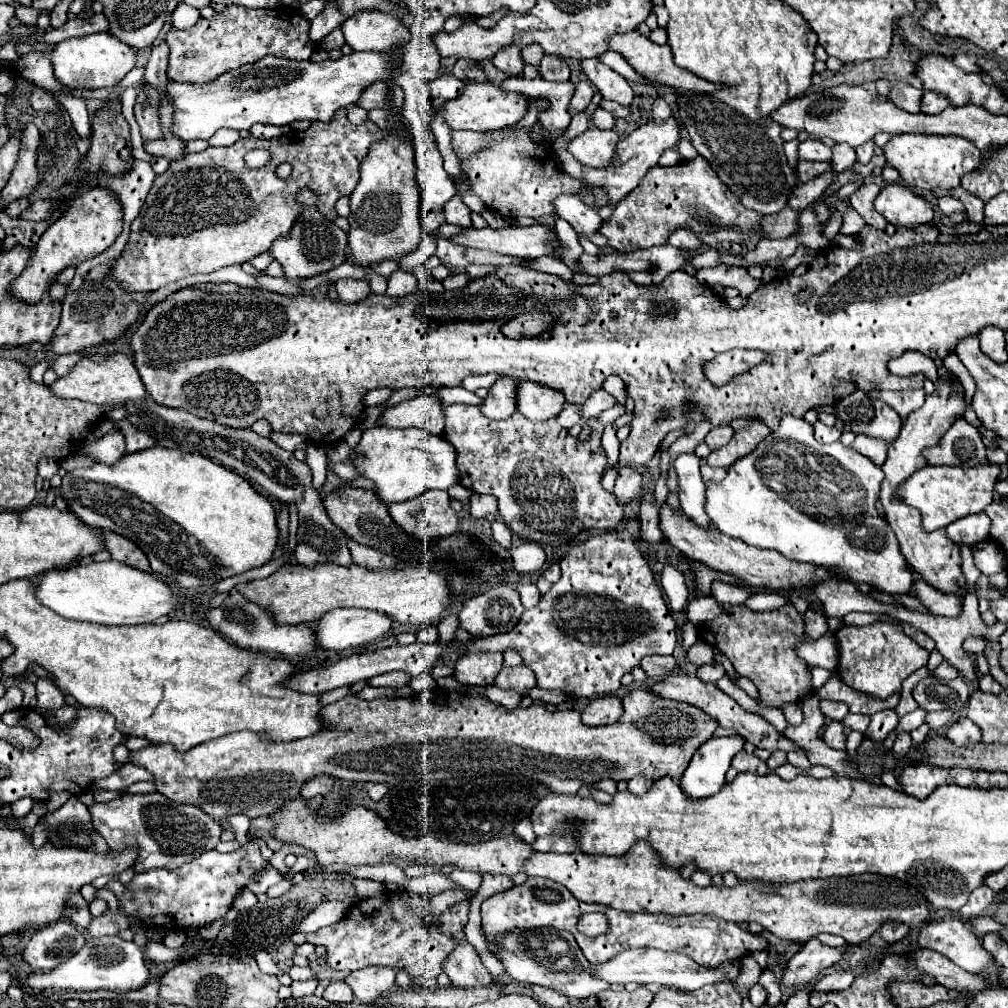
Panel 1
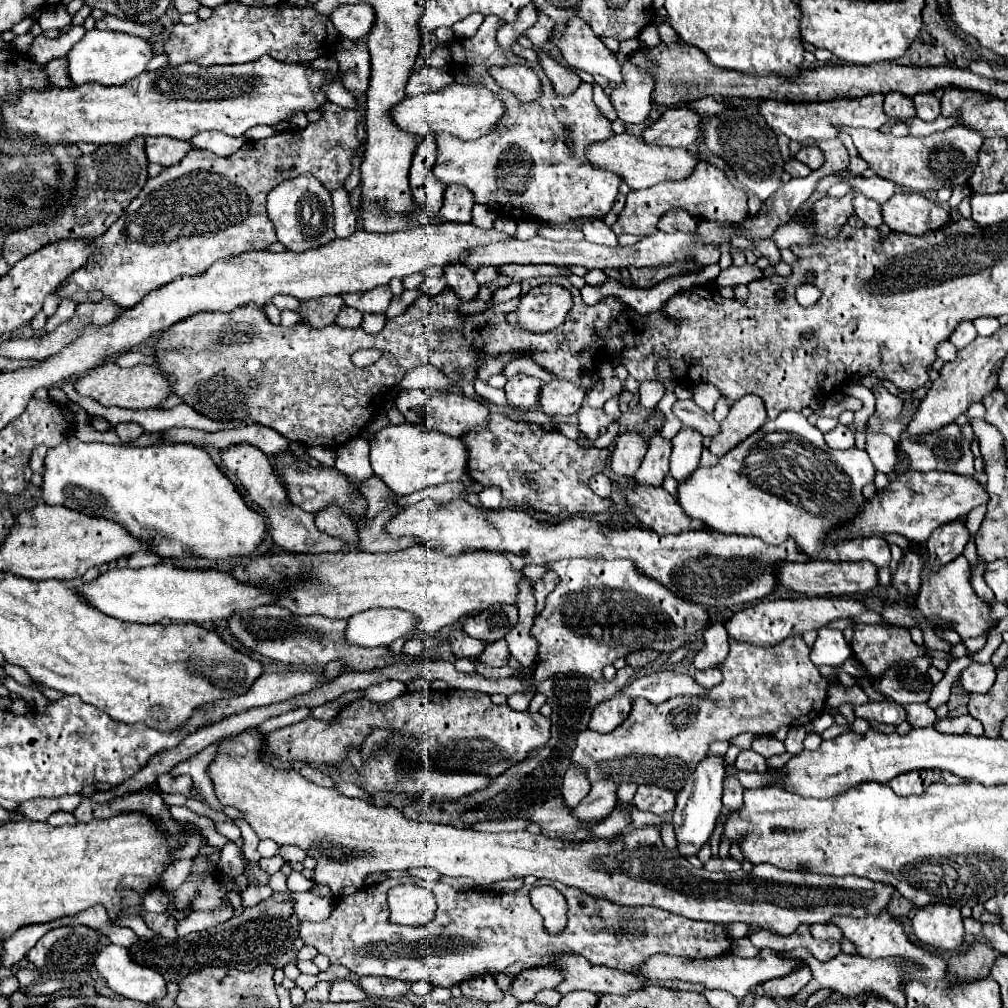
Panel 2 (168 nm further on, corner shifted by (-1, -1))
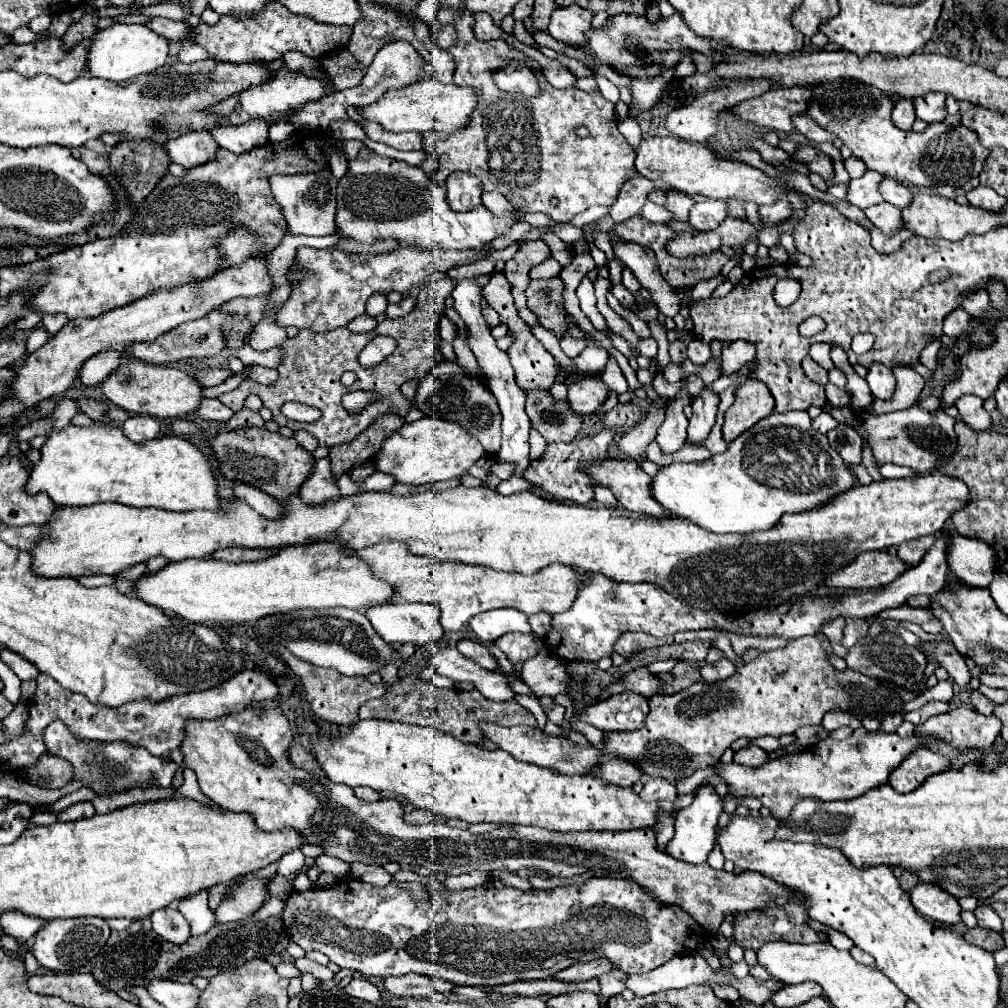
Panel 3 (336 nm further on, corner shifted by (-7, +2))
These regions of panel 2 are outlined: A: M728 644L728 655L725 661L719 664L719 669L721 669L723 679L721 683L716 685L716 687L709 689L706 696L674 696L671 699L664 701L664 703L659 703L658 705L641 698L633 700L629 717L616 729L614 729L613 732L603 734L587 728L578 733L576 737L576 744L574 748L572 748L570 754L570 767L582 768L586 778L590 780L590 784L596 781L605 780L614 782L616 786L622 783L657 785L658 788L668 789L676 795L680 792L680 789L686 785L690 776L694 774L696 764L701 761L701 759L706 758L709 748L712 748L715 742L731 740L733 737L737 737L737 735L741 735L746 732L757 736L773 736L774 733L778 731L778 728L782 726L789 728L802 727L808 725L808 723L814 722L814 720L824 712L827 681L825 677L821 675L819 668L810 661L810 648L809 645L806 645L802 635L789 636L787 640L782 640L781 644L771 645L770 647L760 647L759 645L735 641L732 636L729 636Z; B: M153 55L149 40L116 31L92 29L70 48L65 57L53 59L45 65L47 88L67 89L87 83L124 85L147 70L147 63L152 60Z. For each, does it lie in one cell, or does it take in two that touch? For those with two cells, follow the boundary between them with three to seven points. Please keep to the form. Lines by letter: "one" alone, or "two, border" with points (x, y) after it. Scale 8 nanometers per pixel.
A: one
B: two, border (65, 57), (66, 74), (72, 85)

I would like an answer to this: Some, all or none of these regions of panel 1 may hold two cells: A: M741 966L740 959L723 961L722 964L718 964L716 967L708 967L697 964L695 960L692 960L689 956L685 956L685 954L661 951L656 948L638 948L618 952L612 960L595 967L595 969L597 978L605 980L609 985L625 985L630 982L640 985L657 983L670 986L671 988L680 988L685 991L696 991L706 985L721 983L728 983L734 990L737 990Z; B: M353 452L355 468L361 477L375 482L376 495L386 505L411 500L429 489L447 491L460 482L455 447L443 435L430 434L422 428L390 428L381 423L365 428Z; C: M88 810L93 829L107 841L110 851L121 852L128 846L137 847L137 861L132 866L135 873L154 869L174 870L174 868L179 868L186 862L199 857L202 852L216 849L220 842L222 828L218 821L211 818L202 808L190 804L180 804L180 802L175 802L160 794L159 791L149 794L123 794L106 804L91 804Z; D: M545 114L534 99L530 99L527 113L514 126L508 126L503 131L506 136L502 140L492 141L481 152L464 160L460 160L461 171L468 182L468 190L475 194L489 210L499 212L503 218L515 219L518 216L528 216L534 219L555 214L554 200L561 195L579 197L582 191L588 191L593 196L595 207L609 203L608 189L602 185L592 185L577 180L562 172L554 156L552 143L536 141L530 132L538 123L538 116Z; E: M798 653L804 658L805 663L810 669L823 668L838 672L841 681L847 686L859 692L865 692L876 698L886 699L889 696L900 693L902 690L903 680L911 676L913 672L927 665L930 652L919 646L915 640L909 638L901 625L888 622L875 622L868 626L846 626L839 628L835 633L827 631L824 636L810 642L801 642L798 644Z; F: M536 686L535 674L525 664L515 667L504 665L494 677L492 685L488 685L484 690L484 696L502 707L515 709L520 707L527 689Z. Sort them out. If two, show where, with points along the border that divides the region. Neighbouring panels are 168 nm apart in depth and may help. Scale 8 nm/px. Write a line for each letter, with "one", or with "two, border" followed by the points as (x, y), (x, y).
A: one
B: one
C: one
D: one
E: two, border (835, 633), (838, 647), (838, 660), (835, 671)
F: two, border (492, 685), (512, 688), (524, 694)

